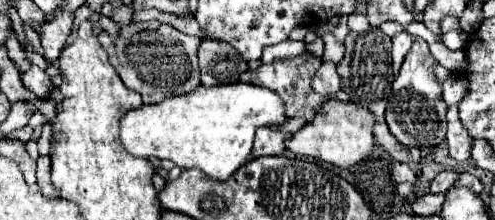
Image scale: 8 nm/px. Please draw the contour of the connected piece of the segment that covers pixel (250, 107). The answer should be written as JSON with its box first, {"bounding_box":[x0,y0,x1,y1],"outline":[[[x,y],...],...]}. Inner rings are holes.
{"bounding_box":[121,83,287,181],"outline":[[[233,83],[233,85],[217,85],[217,87],[199,85],[191,93],[169,97],[159,103],[143,103],[141,107],[127,111],[121,119],[121,141],[125,149],[135,157],[169,159],[183,169],[195,167],[213,179],[225,181],[229,179],[229,175],[233,175],[233,171],[237,171],[241,165],[245,165],[251,159],[255,129],[277,125],[285,119],[287,117],[281,99],[265,87],[249,85],[249,83]]]}

